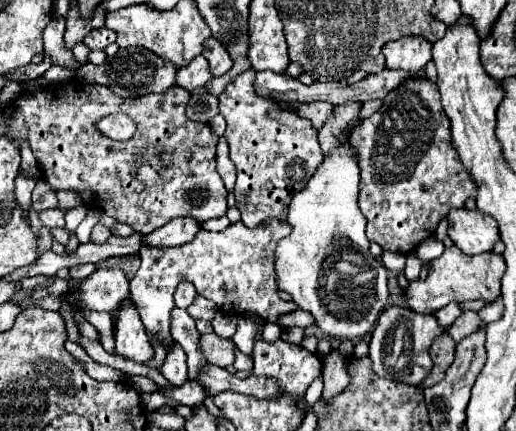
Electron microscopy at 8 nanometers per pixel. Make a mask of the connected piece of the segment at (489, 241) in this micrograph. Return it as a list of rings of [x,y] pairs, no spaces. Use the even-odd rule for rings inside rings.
[[[466,207],[452,209],[448,213],[448,237],[466,255],[478,255],[492,251],[498,237],[498,225],[492,215],[470,211]]]

